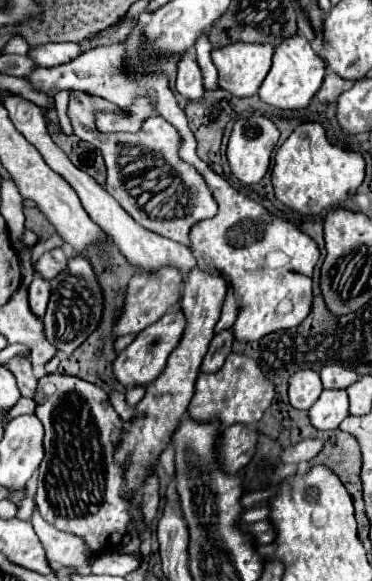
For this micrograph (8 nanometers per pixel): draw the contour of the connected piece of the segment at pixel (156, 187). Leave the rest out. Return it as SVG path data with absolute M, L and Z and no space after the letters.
M82 90L70 92L66 114L70 118L74 134L90 142L104 154L106 168L108 168L106 190L138 224L142 224L144 228L164 238L170 238L174 242L188 246L190 228L202 218L212 218L218 206L206 182L202 180L202 176L190 164L180 160L178 132L164 118L150 116L142 124L142 130L138 130L136 134L102 134L94 126L94 114L98 110L122 112L118 106L114 106L112 102L106 102L104 98L92 96Z

